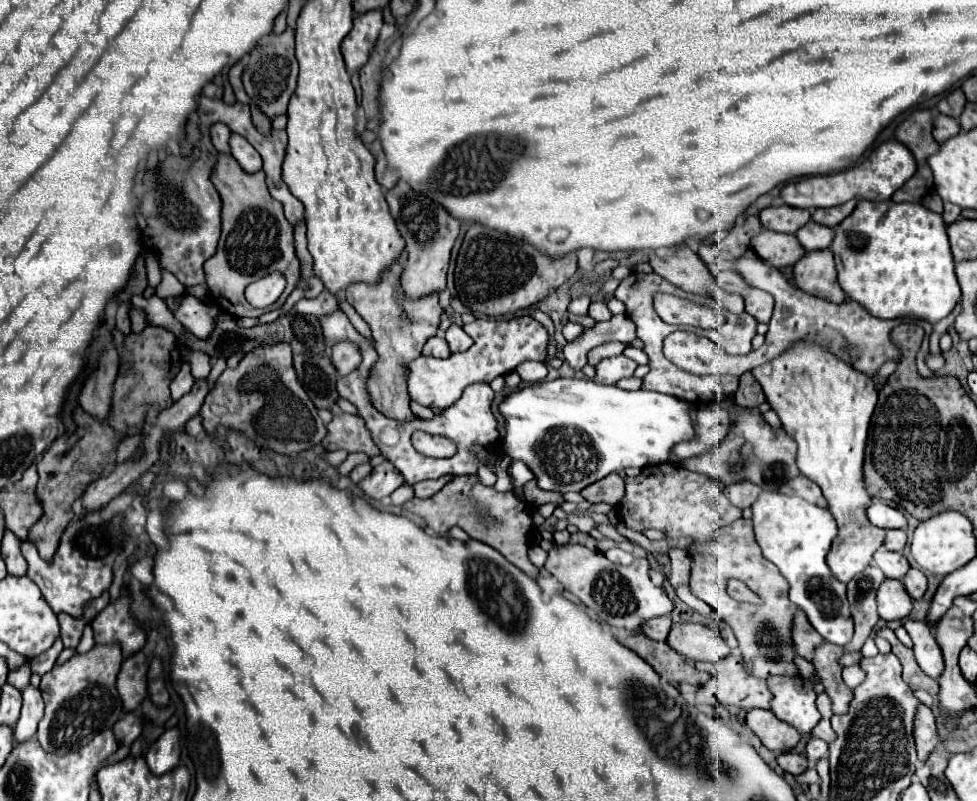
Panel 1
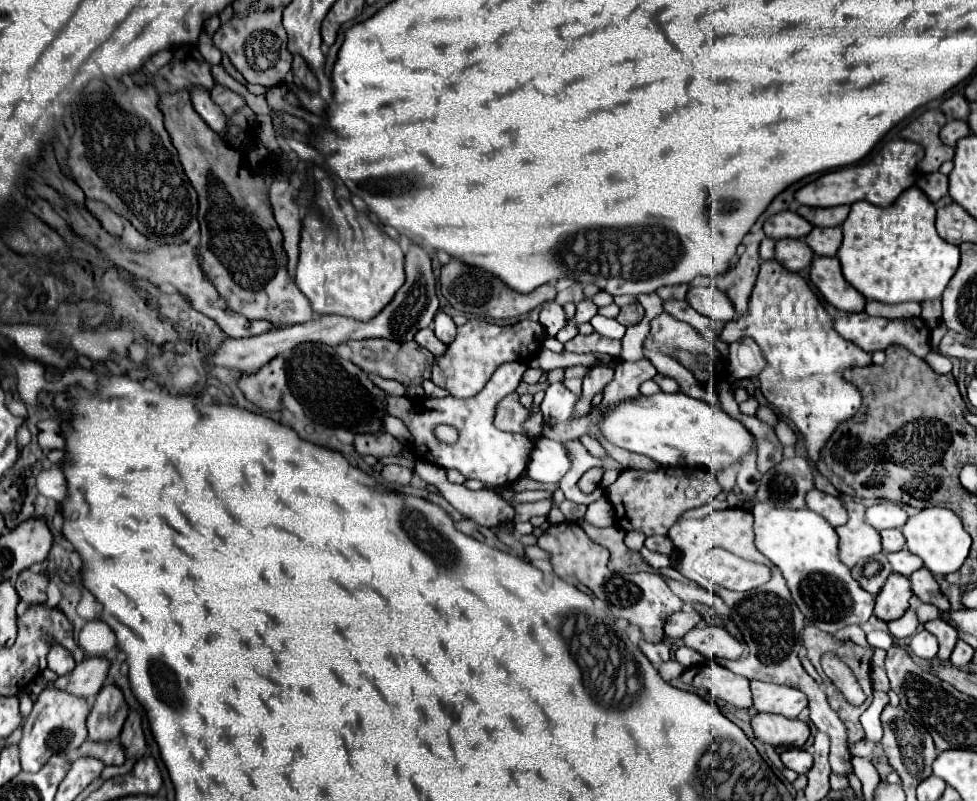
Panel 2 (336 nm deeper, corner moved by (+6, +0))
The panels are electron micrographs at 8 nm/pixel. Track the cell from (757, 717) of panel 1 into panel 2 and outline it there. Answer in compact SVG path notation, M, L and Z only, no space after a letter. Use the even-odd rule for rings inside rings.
M757 713L751 719L755 737L773 747L803 747L809 739L807 723L773 713Z

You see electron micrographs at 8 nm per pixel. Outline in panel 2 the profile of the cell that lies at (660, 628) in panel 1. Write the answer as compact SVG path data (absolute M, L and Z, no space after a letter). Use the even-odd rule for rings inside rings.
M679 611L679 613L675 613L673 617L667 619L667 623L665 623L665 635L673 637L673 639L679 639L687 631L691 631L699 621L701 621L701 615L697 611L693 611L693 613Z

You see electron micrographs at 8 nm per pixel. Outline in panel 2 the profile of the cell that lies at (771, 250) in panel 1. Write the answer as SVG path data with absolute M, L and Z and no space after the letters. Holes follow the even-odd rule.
M779 239L775 245L775 259L789 271L803 271L811 265L815 253L801 239Z

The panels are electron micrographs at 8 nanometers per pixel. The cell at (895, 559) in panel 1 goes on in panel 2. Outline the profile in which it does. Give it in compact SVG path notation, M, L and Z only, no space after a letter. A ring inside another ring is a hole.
M901 549L897 553L889 553L887 557L889 557L889 563L891 563L893 571L901 573L905 577L909 577L913 571L923 567L923 561L917 555L913 555L909 549Z

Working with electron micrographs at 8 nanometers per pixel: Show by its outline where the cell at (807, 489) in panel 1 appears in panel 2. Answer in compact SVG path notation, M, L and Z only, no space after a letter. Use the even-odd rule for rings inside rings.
M813 489L807 493L807 507L815 513L819 513L821 517L825 517L831 527L839 527L843 523L847 523L847 509L845 509L845 501L833 495L827 495L819 489Z

